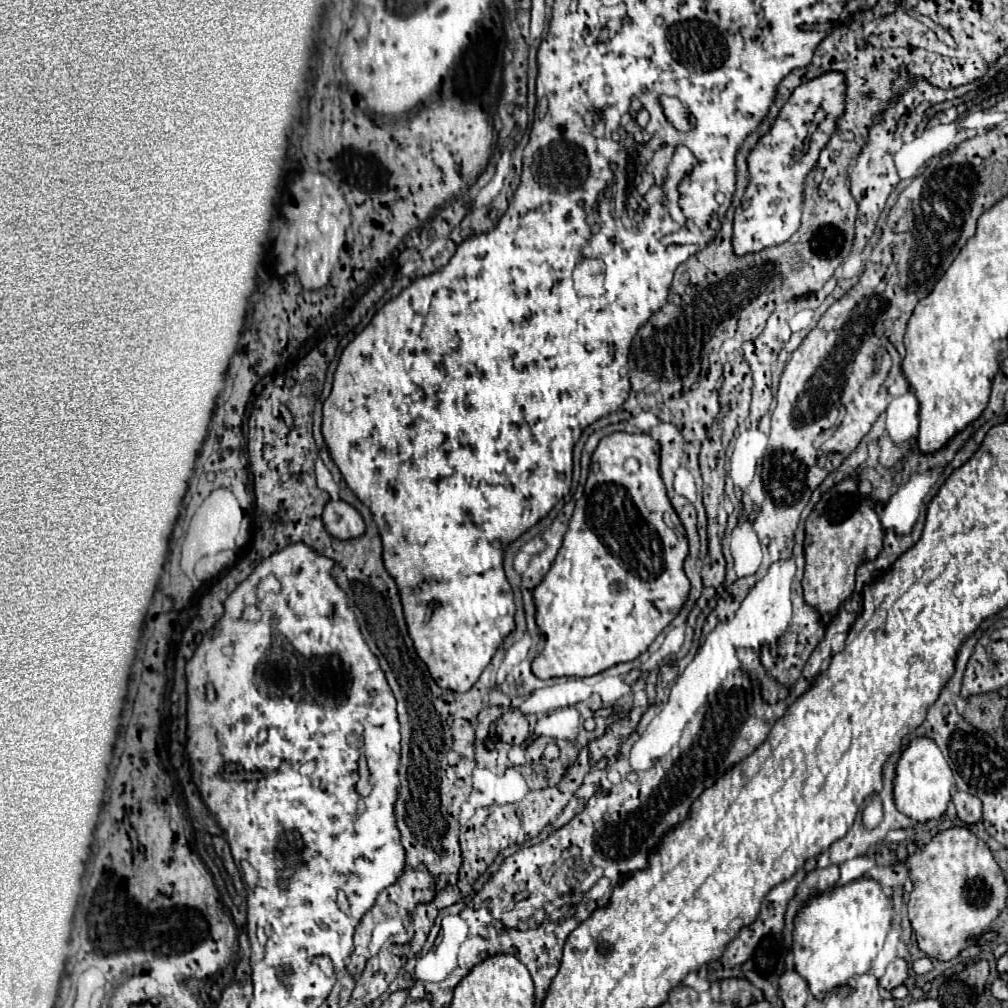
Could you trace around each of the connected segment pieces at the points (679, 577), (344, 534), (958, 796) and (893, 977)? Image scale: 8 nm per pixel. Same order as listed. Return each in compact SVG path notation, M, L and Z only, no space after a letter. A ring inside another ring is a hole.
M613 432L599 440L591 456L593 470L589 472L583 498L575 504L563 546L545 578L533 590L535 622L543 638L543 648L531 664L537 678L593 676L615 664L635 660L647 652L649 644L679 614L687 600L689 580L683 572L687 536L667 500L665 484L657 468L657 450L659 444L643 432ZM627 458L637 458L637 472L631 474L623 468Z
M331 500L323 512L327 532L337 540L351 540L365 532L361 514L343 500Z
M957 790L953 794L953 804L957 808L957 816L965 824L975 824L975 822L981 820L981 800L977 796Z
M895 958L889 966L887 966L887 972L881 976L879 980L879 986L883 986L885 990L891 990L899 984L903 984L909 976L909 962L905 958Z

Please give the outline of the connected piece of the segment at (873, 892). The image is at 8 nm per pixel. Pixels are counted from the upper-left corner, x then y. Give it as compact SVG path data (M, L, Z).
M859 878L817 892L799 908L793 926L793 964L817 1000L871 968L891 930L891 916L891 898L881 894L881 886L873 878Z

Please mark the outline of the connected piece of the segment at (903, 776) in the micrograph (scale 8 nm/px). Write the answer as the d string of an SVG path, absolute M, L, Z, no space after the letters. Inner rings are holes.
M919 736L909 742L909 746L901 752L901 758L897 762L895 780L893 780L895 806L899 812L907 814L915 822L927 822L933 818L941 818L951 800L949 792L953 784L955 784L953 772L949 764L945 762L943 754L939 752L937 744L927 736Z

